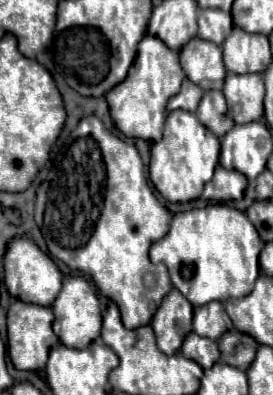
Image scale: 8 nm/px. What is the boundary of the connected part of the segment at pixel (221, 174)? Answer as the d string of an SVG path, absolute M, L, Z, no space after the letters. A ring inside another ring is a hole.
M218 166L214 170L214 178L206 184L201 198L204 200L242 200L246 188L246 176L236 170L226 170Z

